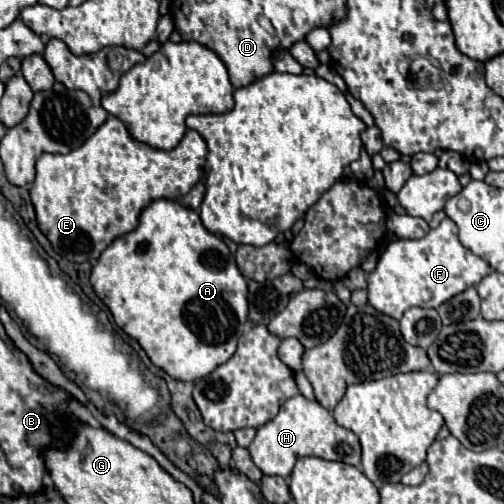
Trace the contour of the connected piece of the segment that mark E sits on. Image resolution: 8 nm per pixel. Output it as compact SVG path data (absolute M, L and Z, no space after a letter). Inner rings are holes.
M109 116L81 148L69 154L43 154L37 160L37 178L31 184L29 194L35 208L39 230L49 238L57 254L65 256L71 262L95 264L99 254L113 240L137 228L139 214L147 204L159 198L177 200L185 196L201 180L205 158L207 158L207 144L195 130L187 130L179 146L165 152L135 142L125 124L119 118Z

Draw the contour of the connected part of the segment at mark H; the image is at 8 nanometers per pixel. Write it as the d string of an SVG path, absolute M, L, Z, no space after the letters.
M295 396L289 398L279 414L265 424L263 428L257 430L255 440L249 446L251 458L255 462L255 466L267 474L267 476L283 476L287 478L293 472L295 460L303 458L303 456L317 456L323 460L339 460L345 464L353 464L359 466L361 464L361 446L359 446L359 438L339 426L333 418L333 414L323 408L319 402L311 402L303 396Z

